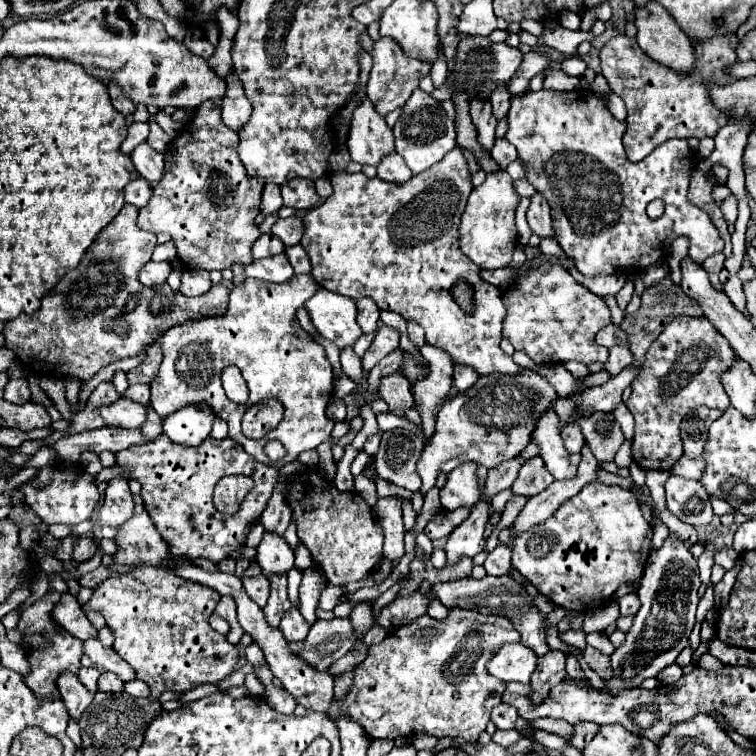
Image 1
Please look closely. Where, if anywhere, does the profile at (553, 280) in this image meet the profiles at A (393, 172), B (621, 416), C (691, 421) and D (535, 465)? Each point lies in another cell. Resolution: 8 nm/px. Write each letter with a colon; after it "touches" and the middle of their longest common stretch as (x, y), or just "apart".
A: apart
B: apart
C: apart
D: apart

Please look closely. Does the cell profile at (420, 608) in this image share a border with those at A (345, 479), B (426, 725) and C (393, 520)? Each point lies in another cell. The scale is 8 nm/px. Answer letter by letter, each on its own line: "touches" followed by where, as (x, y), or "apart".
A: apart
B: touches (407, 622)
C: apart

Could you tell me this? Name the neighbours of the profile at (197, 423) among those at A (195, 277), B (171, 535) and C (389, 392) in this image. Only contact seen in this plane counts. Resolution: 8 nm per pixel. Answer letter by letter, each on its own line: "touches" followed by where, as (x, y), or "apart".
A: apart
B: touches (182, 444)
C: apart

